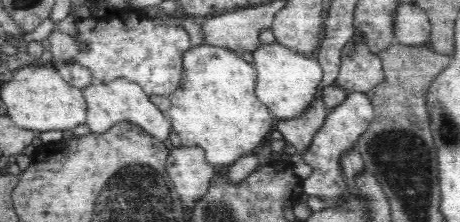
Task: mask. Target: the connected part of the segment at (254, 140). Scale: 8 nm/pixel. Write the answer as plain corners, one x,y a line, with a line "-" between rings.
191,46
183,55
183,74
180,87
169,95
171,106
166,117
172,122
173,131
181,139
182,146
198,146
205,154
207,163
212,167
232,165
242,155
252,153
256,147
268,143
268,133
272,133
270,110
259,101
255,94
257,71
254,64
246,62
232,50
216,46

